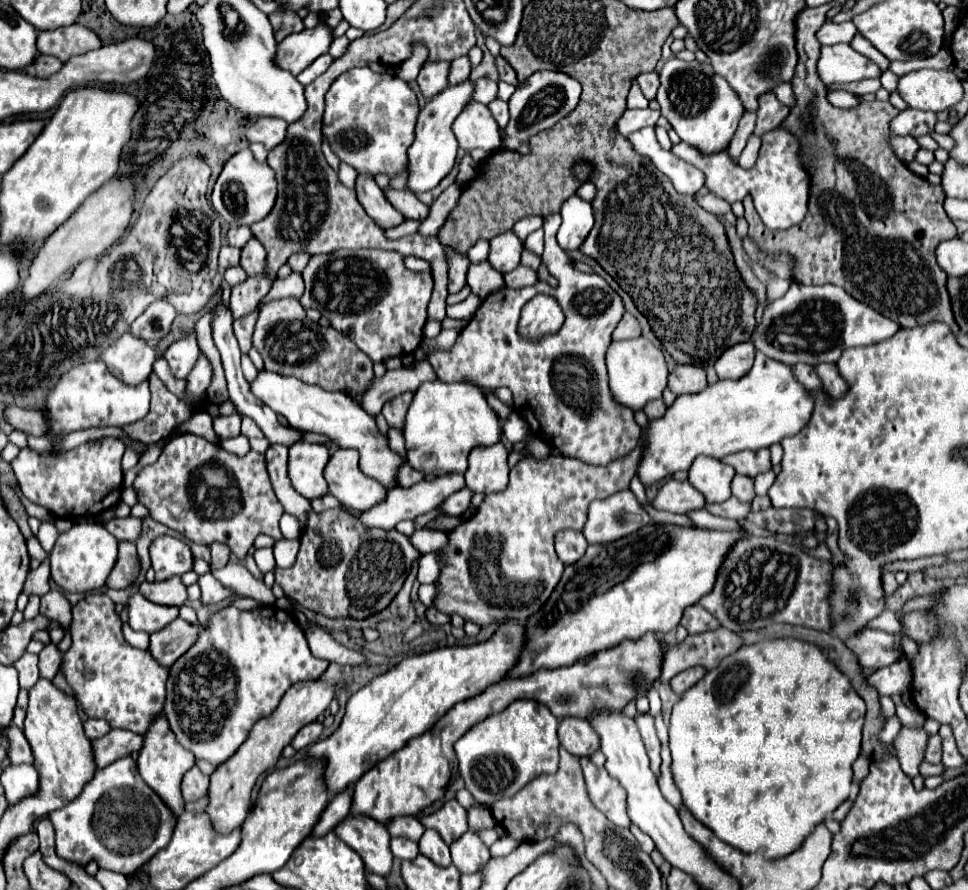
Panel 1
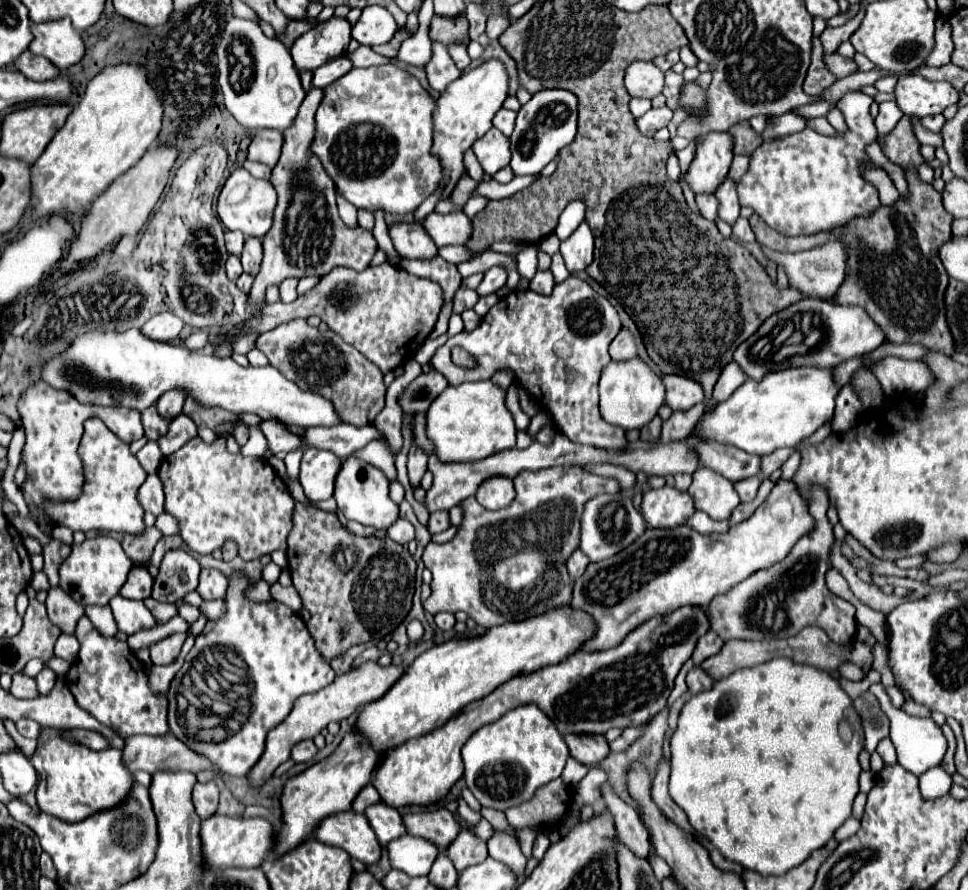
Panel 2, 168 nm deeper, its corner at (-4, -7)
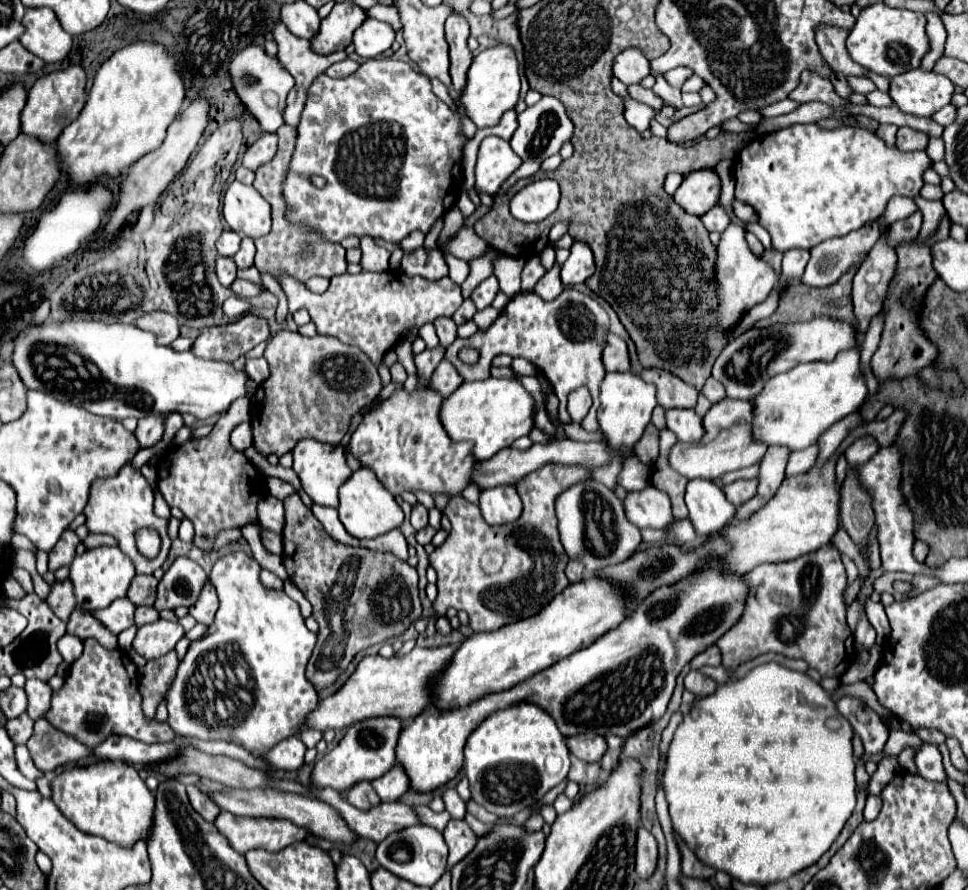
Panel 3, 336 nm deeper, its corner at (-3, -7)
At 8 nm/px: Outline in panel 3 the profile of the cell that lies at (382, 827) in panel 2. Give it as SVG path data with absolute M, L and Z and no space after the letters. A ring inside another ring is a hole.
M359 781L347 791L347 801L359 809L371 809L379 805L379 797L375 795L375 789L369 781Z

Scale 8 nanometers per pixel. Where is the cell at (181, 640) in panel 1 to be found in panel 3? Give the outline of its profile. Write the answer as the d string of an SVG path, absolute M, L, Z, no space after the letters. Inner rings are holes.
M171 651L159 659L151 659L151 663L147 663L141 669L139 693L143 697L143 713L147 715L147 719L155 719L157 705L165 699L175 679L177 665L179 665L177 655L175 651Z

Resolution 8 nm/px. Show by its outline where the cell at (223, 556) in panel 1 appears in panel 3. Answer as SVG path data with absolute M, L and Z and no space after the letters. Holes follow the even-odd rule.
M207 583L199 595L199 601L189 609L189 615L195 617L197 623L203 623L203 625L211 625L213 619L215 619L215 613L217 613L217 607L219 607L219 599L217 599L217 593L215 589L211 587L211 583Z

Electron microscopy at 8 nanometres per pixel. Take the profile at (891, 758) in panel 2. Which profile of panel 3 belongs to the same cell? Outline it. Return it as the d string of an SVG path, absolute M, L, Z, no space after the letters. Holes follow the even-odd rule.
M889 757L889 759L883 759L877 767L877 771L873 773L871 781L869 781L869 793L871 795L879 795L883 791L883 787L893 779L895 775L895 769L897 769L897 757Z

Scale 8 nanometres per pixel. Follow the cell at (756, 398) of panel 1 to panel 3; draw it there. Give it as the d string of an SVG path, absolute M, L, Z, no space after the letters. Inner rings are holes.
M857 349L841 351L833 361L815 361L799 363L791 371L779 373L765 383L765 389L753 399L755 403L755 439L767 445L787 445L791 451L805 449L813 445L821 433L825 433L833 423L845 419L851 413L857 413L867 397L865 373L861 371L861 355Z

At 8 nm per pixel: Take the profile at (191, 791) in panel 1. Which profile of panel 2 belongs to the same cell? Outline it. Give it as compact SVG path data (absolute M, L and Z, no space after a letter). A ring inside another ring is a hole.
M214 781L210 783L196 783L194 791L192 791L192 799L194 799L194 807L196 813L200 815L200 819L208 819L216 813L218 807L218 787Z

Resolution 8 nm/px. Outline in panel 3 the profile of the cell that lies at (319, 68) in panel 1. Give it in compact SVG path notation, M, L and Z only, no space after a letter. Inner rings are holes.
M345 59L345 61L341 61L341 63L331 65L325 73L327 73L329 77L349 77L349 75L355 73L355 69L359 69L359 63L357 63L357 61L351 61L351 59Z

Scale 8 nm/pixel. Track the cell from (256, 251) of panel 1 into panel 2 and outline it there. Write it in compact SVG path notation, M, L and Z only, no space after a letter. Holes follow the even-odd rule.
M248 237L240 259L242 259L244 273L248 273L248 275L254 277L256 275L256 269L260 269L260 259L262 259L262 243L260 243L260 239Z

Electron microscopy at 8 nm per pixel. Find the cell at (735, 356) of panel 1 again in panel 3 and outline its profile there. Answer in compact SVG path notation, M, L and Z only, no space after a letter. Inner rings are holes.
M709 377L709 379L707 379L707 383L703 385L701 393L703 393L711 403L717 403L719 399L725 399L725 397L727 397L727 395L725 395L723 385L721 385L719 381L715 381L713 377Z

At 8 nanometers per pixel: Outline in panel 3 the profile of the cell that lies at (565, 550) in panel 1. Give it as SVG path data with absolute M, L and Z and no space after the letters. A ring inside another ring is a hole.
M569 561L565 573L567 573L569 583L577 583L577 581L581 581L585 577L585 567L581 563L577 563L577 561Z

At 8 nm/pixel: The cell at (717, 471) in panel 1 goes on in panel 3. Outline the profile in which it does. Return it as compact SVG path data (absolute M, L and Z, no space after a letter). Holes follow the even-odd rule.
M691 479L685 503L689 507L689 521L699 537L723 531L735 515L735 507L731 507L725 493L709 479Z

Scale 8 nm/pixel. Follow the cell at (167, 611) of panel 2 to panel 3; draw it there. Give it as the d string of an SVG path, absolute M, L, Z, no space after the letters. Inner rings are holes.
M137 607L137 611L135 611L135 627L153 623L157 619L159 619L159 613L155 611L155 607Z

